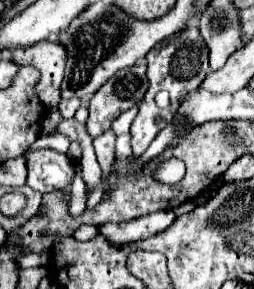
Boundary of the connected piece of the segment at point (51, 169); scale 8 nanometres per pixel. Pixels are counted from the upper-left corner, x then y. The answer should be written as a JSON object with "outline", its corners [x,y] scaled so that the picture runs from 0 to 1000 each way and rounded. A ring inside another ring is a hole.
{"outline":[[[110,519],[94,547],[110,574],[110,644],[134,657],[181,671],[276,651],[291,581],[260,533],[220,519]]]}

